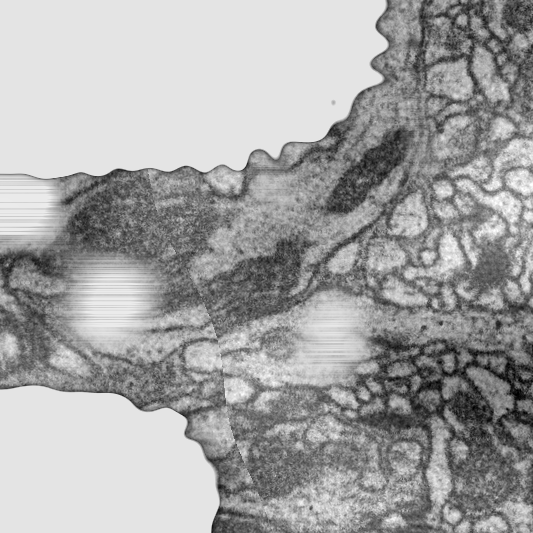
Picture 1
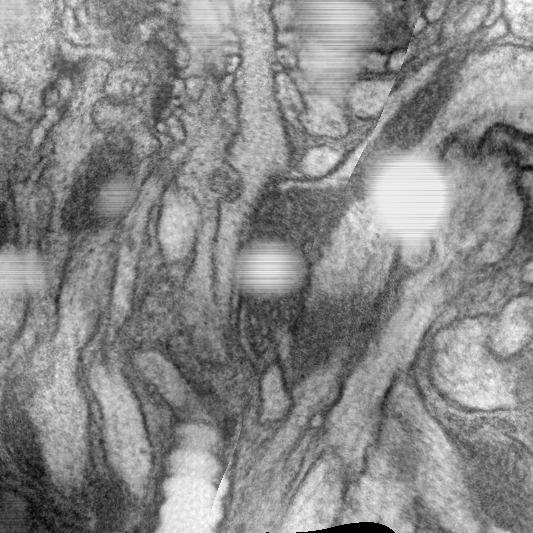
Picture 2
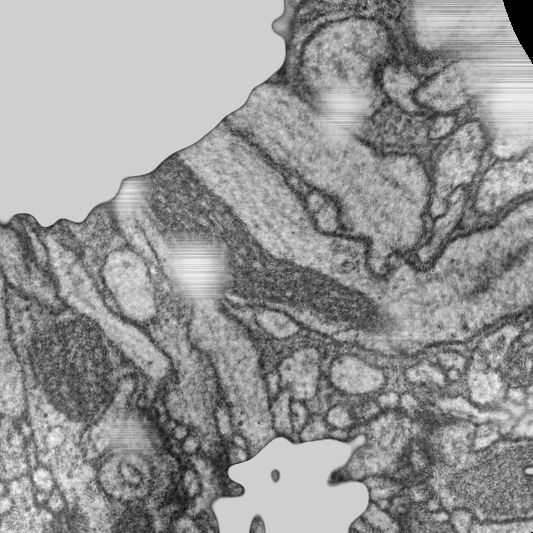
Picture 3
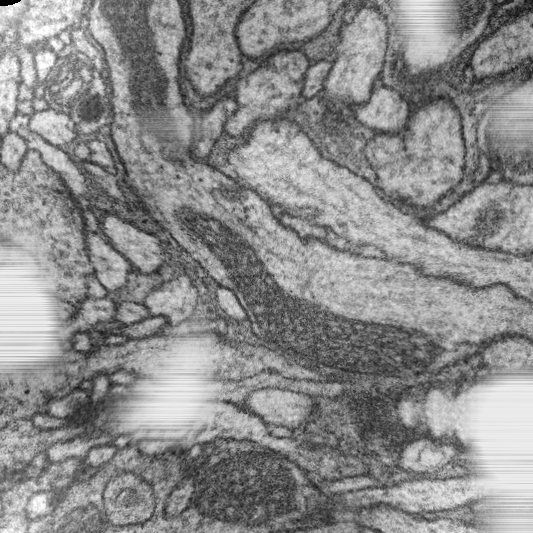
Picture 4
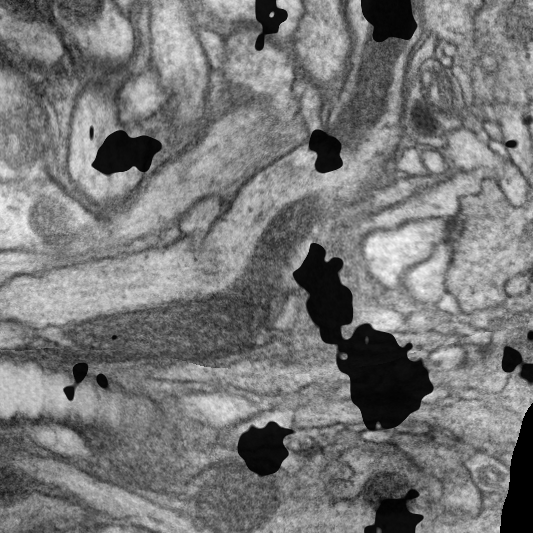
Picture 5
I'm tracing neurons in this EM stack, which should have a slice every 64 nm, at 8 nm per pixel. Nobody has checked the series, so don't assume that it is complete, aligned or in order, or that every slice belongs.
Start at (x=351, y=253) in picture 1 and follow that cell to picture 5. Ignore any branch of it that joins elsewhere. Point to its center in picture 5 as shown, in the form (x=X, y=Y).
(x=290, y=312)

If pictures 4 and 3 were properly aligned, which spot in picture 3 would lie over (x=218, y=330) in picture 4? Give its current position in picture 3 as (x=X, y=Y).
(x=252, y=346)

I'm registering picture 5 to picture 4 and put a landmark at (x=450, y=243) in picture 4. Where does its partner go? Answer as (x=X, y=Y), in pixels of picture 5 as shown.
(x=73, y=238)

